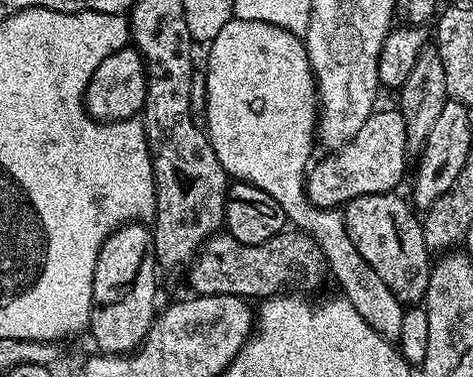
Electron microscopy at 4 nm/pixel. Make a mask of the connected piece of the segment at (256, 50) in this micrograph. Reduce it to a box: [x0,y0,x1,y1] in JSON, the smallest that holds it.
[206,18,405,340]

